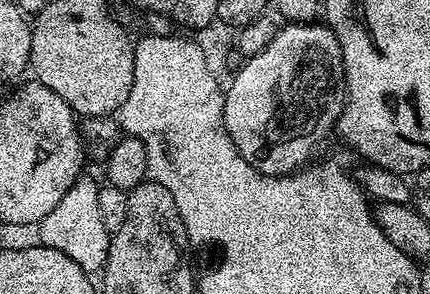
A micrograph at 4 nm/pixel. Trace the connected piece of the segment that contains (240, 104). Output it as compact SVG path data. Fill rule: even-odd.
M287 22L278 29L267 47L247 58L238 71L233 72L222 101L222 116L228 137L236 145L243 163L262 175L293 175L311 162L318 146L335 134L338 118L346 104L346 74L340 53L340 41L333 29L321 22Z

